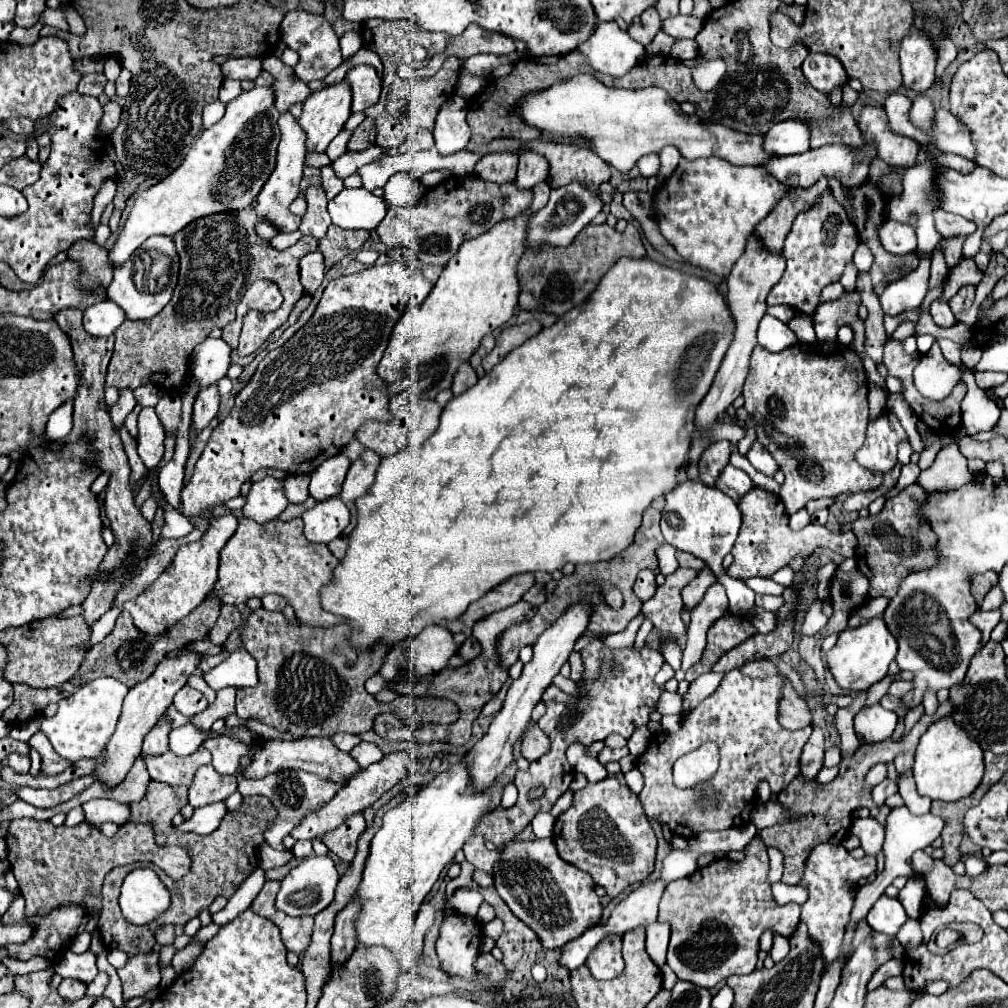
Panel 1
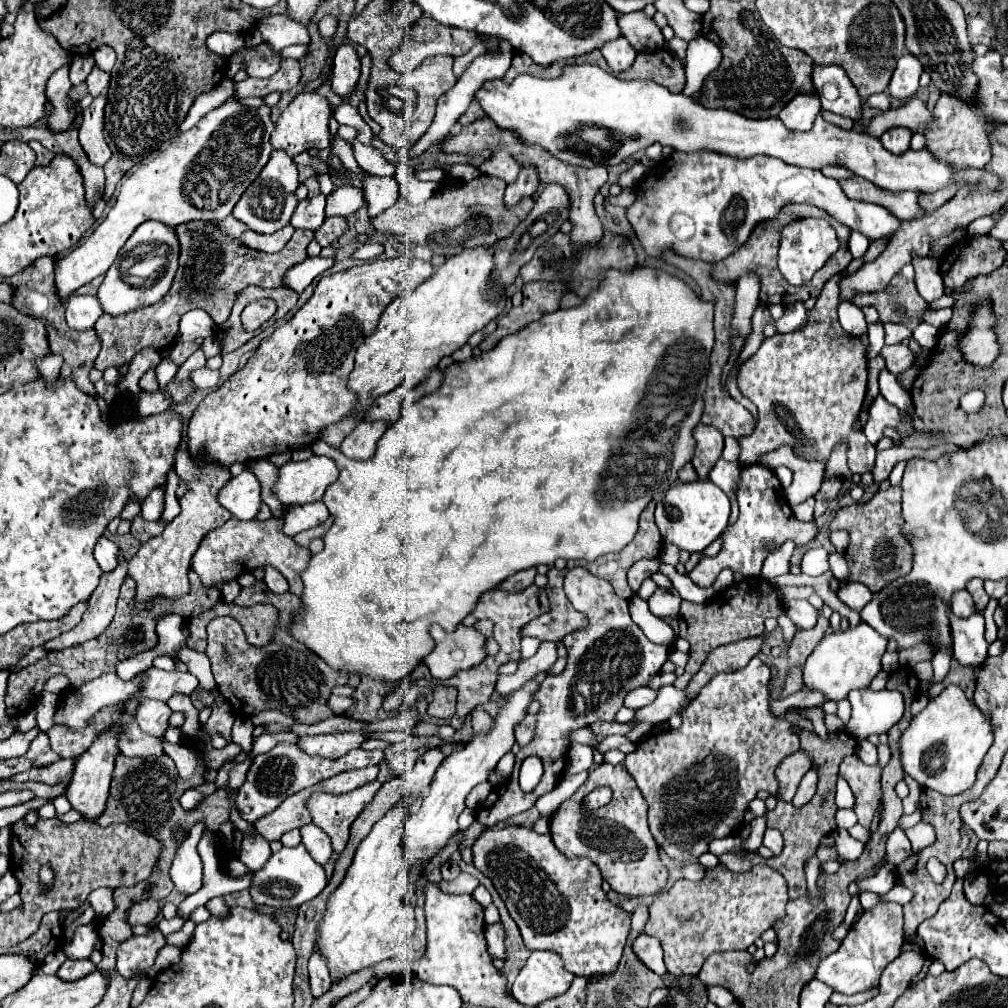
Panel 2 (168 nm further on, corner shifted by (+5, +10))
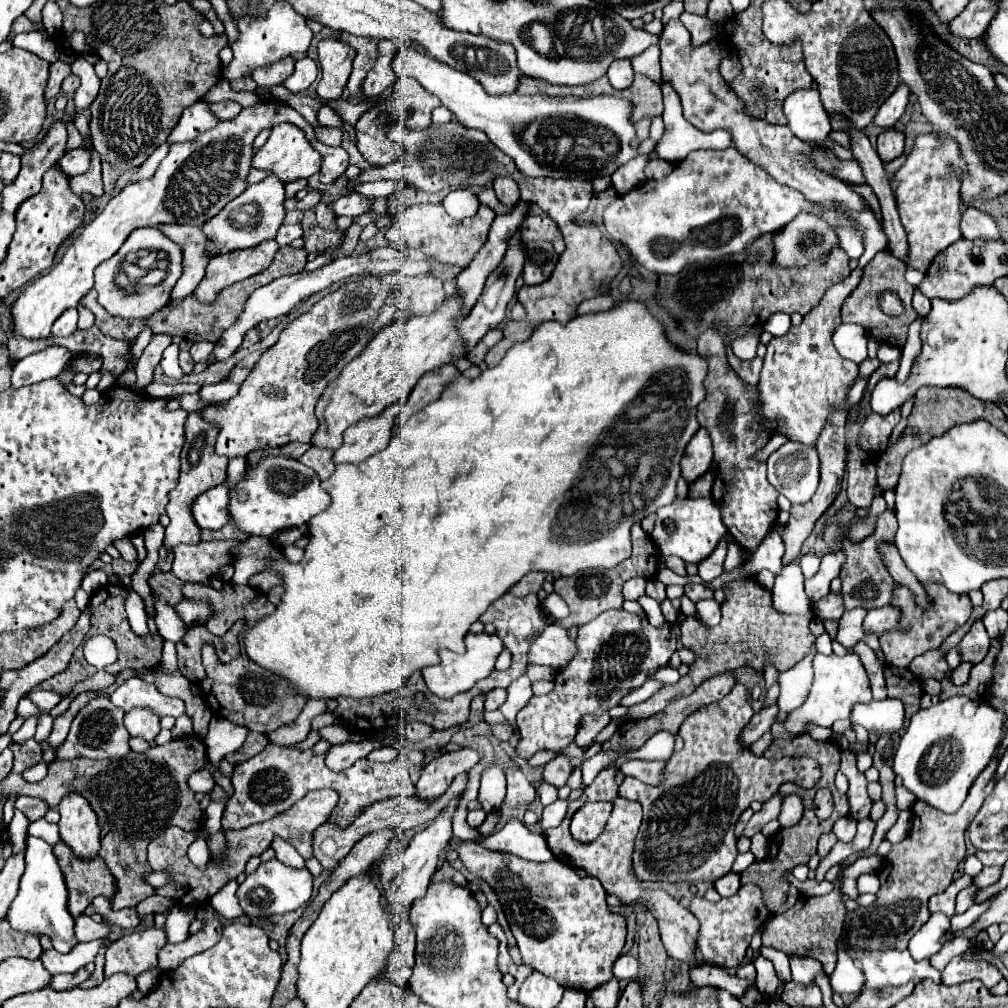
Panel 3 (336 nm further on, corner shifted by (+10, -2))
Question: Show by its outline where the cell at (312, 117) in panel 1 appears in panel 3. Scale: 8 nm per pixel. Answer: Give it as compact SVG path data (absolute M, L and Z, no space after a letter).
M277 124L277 126L271 128L271 134L269 134L267 142L253 156L251 166L273 174L283 184L287 184L287 182L293 182L293 180L299 180L299 178L309 178L309 176L317 174L319 168L321 168L321 156L319 156L317 150L313 150L313 146L305 140L303 132L297 126L293 126L293 124Z

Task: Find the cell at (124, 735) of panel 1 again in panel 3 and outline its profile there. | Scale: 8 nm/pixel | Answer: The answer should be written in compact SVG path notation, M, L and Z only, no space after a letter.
M69 794L59 804L59 836L79 860L93 860L99 854L99 824L89 802L79 794Z

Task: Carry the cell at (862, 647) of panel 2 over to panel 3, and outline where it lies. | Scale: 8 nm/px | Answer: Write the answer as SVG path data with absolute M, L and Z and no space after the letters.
M849 652L843 658L831 654L831 656L823 656L823 654L815 654L813 660L813 670L815 670L815 680L809 692L807 702L793 710L787 720L785 720L785 730L791 736L801 736L807 732L807 726L823 726L823 728L831 728L835 720L843 720L851 716L851 708L859 702L871 702L871 688L869 688L869 678L867 672L859 660L857 654Z

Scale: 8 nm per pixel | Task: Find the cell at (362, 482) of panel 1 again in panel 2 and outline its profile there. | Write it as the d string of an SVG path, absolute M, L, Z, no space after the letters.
M362 422L344 438L344 442L340 444L340 450L348 458L368 460L374 454L376 442L382 438L386 428L388 424L384 422Z

